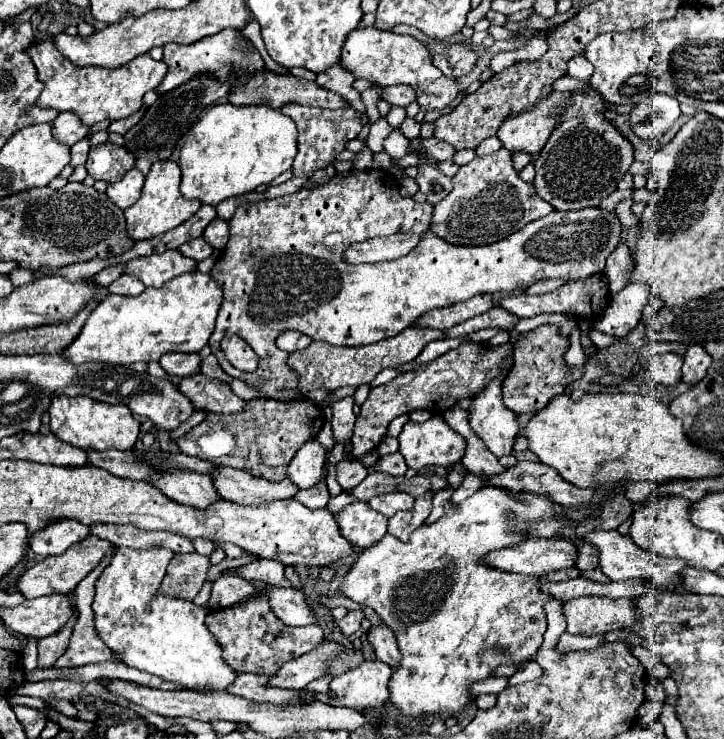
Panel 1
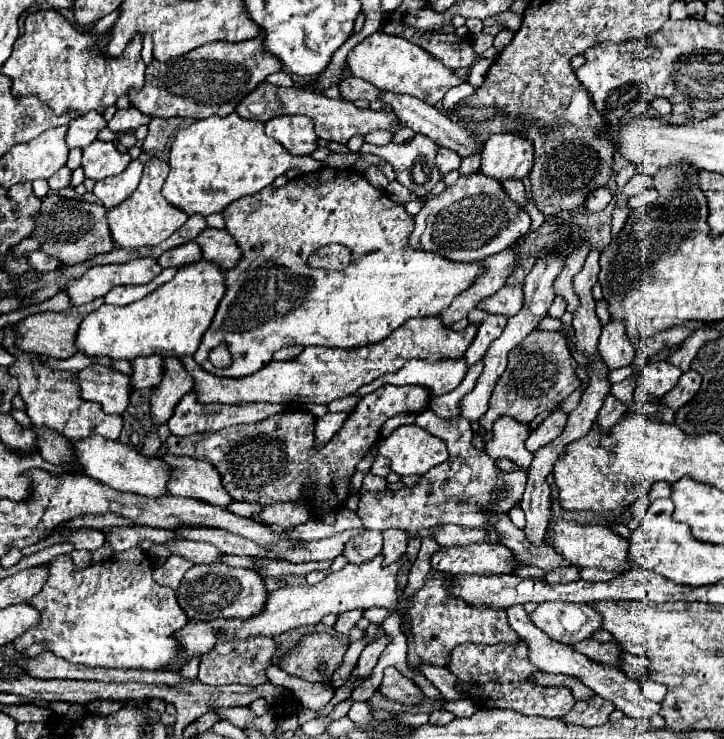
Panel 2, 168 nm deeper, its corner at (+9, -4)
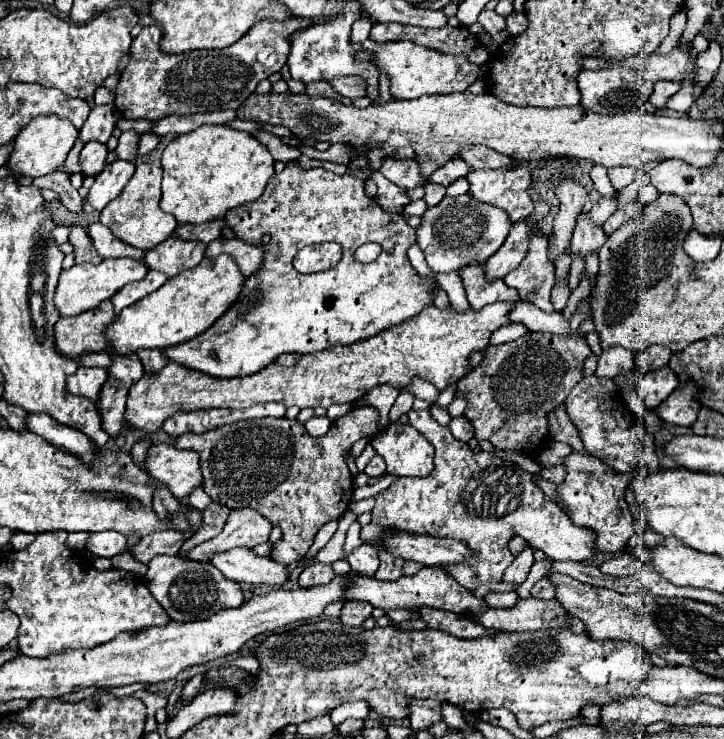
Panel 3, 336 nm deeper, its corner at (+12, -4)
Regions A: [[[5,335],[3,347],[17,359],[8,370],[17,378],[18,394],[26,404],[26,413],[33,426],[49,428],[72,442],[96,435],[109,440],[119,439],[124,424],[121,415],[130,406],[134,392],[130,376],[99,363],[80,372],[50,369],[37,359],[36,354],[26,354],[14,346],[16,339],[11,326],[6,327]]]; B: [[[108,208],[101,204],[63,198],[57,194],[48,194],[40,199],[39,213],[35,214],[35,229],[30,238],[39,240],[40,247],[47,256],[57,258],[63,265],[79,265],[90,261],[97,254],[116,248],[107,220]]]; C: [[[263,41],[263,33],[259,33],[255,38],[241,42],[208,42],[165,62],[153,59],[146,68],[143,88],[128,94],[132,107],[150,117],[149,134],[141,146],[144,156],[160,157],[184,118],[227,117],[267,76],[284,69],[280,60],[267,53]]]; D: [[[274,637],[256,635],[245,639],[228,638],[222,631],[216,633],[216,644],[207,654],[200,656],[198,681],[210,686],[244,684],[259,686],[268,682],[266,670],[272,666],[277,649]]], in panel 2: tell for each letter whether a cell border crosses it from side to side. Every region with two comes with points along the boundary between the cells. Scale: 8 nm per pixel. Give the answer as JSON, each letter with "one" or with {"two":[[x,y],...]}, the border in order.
{"A":{"two":[[76,372],[72,378],[84,399],[96,401],[107,413],[120,415]]},"B":"one","C":{"two":[[150,117],[181,116],[183,118]]},"D":"one"}

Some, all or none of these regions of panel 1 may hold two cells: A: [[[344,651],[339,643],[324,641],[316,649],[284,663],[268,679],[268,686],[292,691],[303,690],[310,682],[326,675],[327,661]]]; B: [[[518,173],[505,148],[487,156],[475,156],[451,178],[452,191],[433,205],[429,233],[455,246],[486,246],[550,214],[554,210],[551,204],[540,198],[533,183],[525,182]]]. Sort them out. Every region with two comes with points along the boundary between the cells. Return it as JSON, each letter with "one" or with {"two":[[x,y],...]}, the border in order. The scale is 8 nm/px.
{"A":"one","B":"one"}

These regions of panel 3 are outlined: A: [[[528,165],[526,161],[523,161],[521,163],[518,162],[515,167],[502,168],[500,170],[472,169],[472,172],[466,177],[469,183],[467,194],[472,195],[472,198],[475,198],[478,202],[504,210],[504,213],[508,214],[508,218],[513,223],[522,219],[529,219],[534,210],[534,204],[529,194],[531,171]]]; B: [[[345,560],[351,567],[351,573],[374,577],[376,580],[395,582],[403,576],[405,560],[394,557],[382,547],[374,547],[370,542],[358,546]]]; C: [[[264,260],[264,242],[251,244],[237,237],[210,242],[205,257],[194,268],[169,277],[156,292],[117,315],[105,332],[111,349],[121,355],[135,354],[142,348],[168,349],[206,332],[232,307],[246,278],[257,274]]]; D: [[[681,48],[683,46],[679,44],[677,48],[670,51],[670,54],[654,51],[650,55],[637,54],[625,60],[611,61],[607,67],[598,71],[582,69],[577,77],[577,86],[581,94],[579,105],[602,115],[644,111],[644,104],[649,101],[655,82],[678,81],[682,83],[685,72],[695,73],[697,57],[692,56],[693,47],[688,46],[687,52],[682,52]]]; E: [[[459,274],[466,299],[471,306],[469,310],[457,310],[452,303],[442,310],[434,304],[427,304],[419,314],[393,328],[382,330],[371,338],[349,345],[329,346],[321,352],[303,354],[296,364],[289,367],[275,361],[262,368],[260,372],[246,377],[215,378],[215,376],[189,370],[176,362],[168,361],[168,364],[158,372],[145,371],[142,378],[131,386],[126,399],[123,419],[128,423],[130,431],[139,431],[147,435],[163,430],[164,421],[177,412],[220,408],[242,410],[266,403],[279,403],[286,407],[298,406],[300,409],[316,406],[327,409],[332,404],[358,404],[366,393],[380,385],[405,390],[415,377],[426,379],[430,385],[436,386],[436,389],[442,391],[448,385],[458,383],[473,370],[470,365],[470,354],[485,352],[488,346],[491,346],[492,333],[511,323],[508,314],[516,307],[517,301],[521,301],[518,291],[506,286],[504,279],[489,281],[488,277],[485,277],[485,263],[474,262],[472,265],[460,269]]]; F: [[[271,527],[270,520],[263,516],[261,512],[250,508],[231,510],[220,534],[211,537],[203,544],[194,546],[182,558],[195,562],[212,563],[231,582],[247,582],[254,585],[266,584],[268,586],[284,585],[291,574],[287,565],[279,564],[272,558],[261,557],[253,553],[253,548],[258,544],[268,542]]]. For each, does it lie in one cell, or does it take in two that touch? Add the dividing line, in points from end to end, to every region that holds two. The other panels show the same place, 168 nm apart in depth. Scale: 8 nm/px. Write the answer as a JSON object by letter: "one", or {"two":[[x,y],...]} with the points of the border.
{"A":"one","B":{"two":[[378,548],[376,550],[379,563],[373,576]]},"C":{"two":[[205,257],[214,257],[219,253],[227,253],[246,277]]},"D":"one","E":{"two":[[516,302],[499,300],[487,303],[477,309],[471,308]]},"F":{"two":[[252,549],[242,546],[232,547],[226,551],[215,553],[209,561]]}}

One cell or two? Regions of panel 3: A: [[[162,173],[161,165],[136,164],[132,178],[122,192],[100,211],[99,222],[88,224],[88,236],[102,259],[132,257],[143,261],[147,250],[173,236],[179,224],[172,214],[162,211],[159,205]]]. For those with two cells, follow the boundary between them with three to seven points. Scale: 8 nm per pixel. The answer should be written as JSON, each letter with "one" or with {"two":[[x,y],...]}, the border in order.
{"A":{"two":[[99,221],[124,242],[138,247],[144,253]]}}

